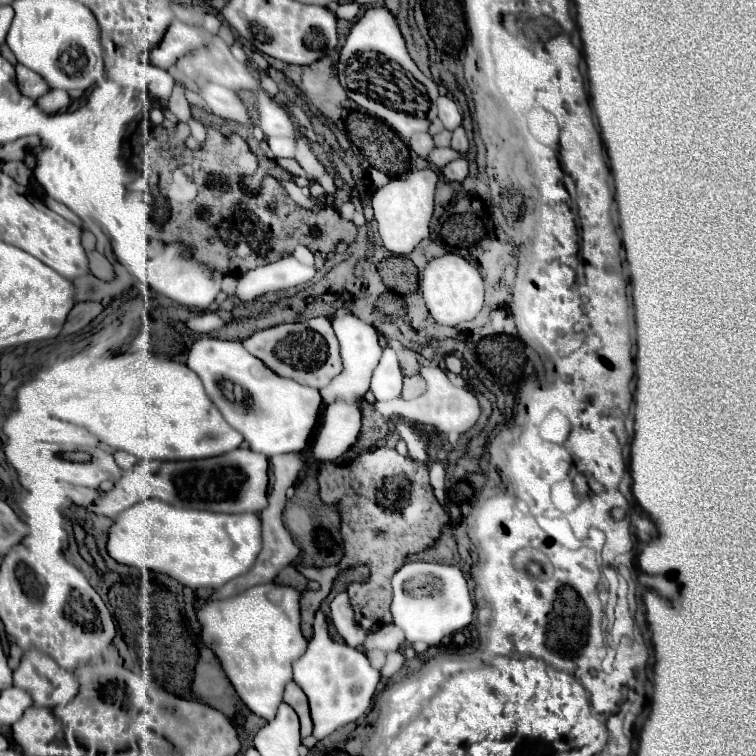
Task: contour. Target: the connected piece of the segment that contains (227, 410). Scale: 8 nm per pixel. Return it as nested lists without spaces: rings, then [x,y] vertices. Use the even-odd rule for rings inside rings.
[[[200,338],[200,340],[196,340],[194,346],[188,352],[186,364],[192,372],[196,372],[200,376],[208,398],[222,412],[224,420],[244,436],[244,442],[246,442],[248,448],[252,448],[254,452],[266,454],[268,458],[272,458],[276,454],[286,454],[286,452],[302,452],[302,450],[308,448],[312,430],[316,428],[318,414],[320,414],[320,408],[322,408],[322,396],[316,388],[308,388],[308,386],[296,384],[294,380],[284,380],[282,376],[276,376],[264,362],[256,360],[256,356],[252,356],[240,342],[230,342],[230,340],[220,340],[220,338]],[[224,382],[232,382],[236,386],[242,386],[246,396],[252,398],[252,408],[246,410],[244,406],[230,404],[226,400],[224,392],[222,392]]]

